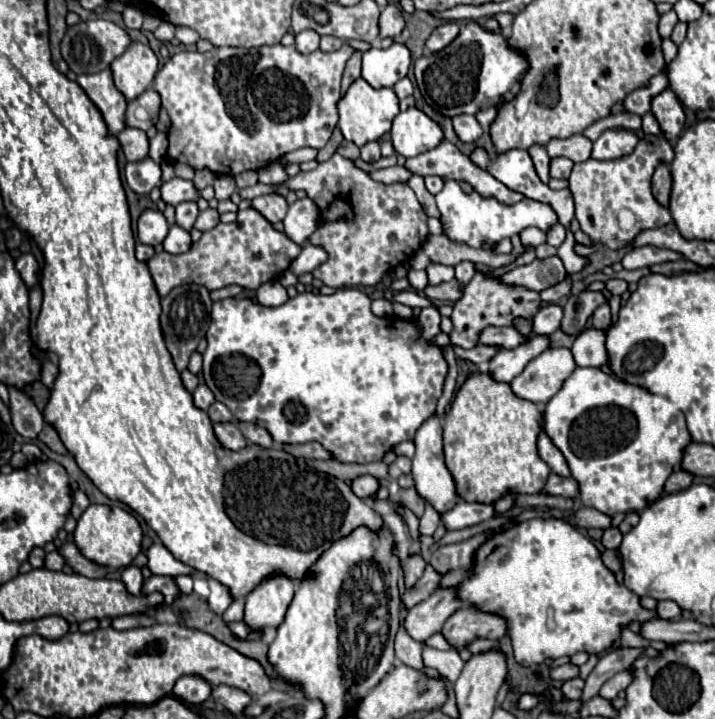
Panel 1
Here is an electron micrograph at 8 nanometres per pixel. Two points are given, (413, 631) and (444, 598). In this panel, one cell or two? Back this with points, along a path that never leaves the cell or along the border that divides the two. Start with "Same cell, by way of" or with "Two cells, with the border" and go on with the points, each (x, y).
Same cell, by way of (445, 602)

